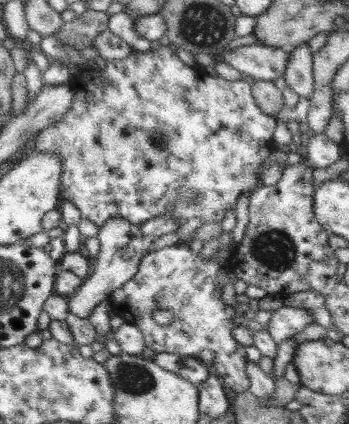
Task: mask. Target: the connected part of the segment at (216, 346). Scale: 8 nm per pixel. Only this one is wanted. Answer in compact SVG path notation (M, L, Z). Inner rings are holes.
M190 243L166 246L146 253L132 279L124 282L122 287L116 287L109 300L114 313L138 327L146 347L155 353L198 357L202 351L212 351L216 376L239 394L250 389L250 379L244 369L248 357L245 348L232 337L232 328L236 328L233 322L236 310L222 301L222 289L216 284L223 266L216 255L206 261L200 253L193 254ZM158 309L172 310L174 321L170 325L158 325L152 319L152 312Z

